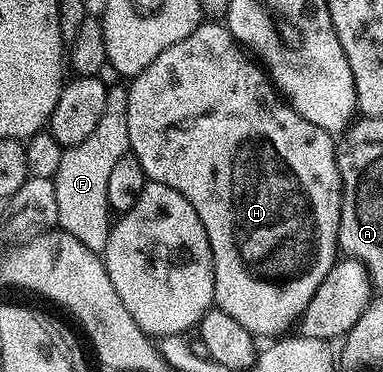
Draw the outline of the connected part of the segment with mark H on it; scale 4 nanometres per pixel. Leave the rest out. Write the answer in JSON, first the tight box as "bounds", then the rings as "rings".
{"bounds":[126,23,340,339],"rings":[[[201,23],[194,32],[186,35],[182,43],[174,43],[174,47],[166,47],[146,71],[131,78],[128,90],[128,106],[126,107],[126,123],[130,126],[131,156],[142,163],[145,178],[158,183],[166,183],[166,187],[174,187],[190,207],[202,219],[202,227],[206,227],[206,239],[210,239],[210,251],[214,263],[214,291],[216,292],[215,308],[226,311],[226,315],[238,319],[246,331],[250,331],[257,338],[276,339],[287,334],[288,329],[297,324],[304,308],[310,303],[314,291],[326,279],[330,267],[338,260],[338,227],[340,226],[340,172],[336,163],[337,142],[333,134],[314,127],[306,119],[295,113],[292,106],[278,99],[267,72],[245,50],[240,42],[232,38],[227,24],[208,25]]]}

